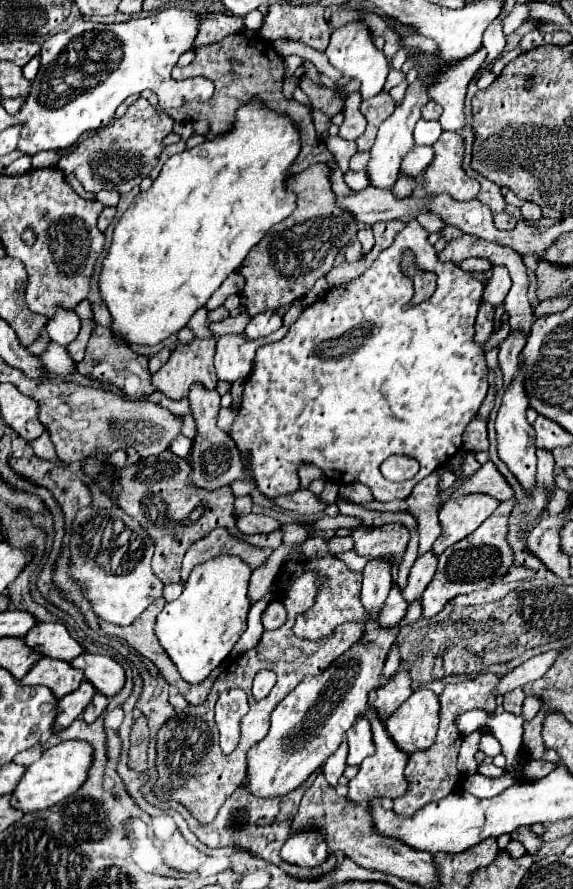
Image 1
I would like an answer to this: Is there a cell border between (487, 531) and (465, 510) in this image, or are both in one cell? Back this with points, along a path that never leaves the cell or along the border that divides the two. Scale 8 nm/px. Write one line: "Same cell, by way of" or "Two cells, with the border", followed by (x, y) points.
Two cells, with the border (438, 556), (447, 547), (451, 547), (451, 545), (458, 543), (461, 539), (468, 537), (493, 513), (500, 503)

